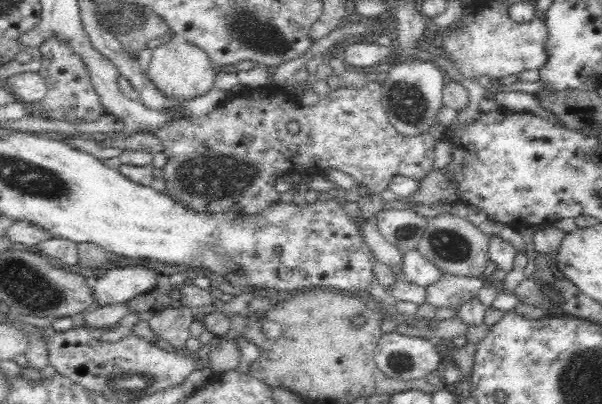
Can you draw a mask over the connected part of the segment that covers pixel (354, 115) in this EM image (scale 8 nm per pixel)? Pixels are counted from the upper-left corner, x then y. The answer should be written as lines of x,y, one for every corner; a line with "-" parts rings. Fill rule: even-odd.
368,82
366,87
362,89
352,89
346,86
331,91
324,99
320,100
317,105
314,106
302,106
294,98
295,92
286,91
286,87
280,88
276,86
264,86
262,88
251,88
245,90
245,92
239,95
232,95
221,103
216,109
207,113
206,116
196,115
189,116
182,119
172,119
169,124
166,124
163,128
160,128
156,133
153,133
164,143
163,151
168,157
168,161
163,167
164,180
166,181
166,189
164,194
176,199
176,202
180,202
186,207
194,209
196,212
208,212
210,214
224,214
225,212
238,212
238,214
257,215
269,208
273,207
273,204
280,202
279,193
274,190
274,181
278,178
286,178
291,172
297,171
308,172
315,176
321,177
328,167
336,167
340,171
352,176
352,178
361,186
366,186
370,190
370,194
380,194
383,190
389,188
389,184
395,176
410,177
414,180
422,180
426,175
432,173
434,167
435,152
438,148
438,137
430,132
421,133
415,136
405,136
400,134
394,126
388,121
387,112
383,108
383,93
382,83
-
289,121
298,121
299,131
296,134
292,134
286,128

